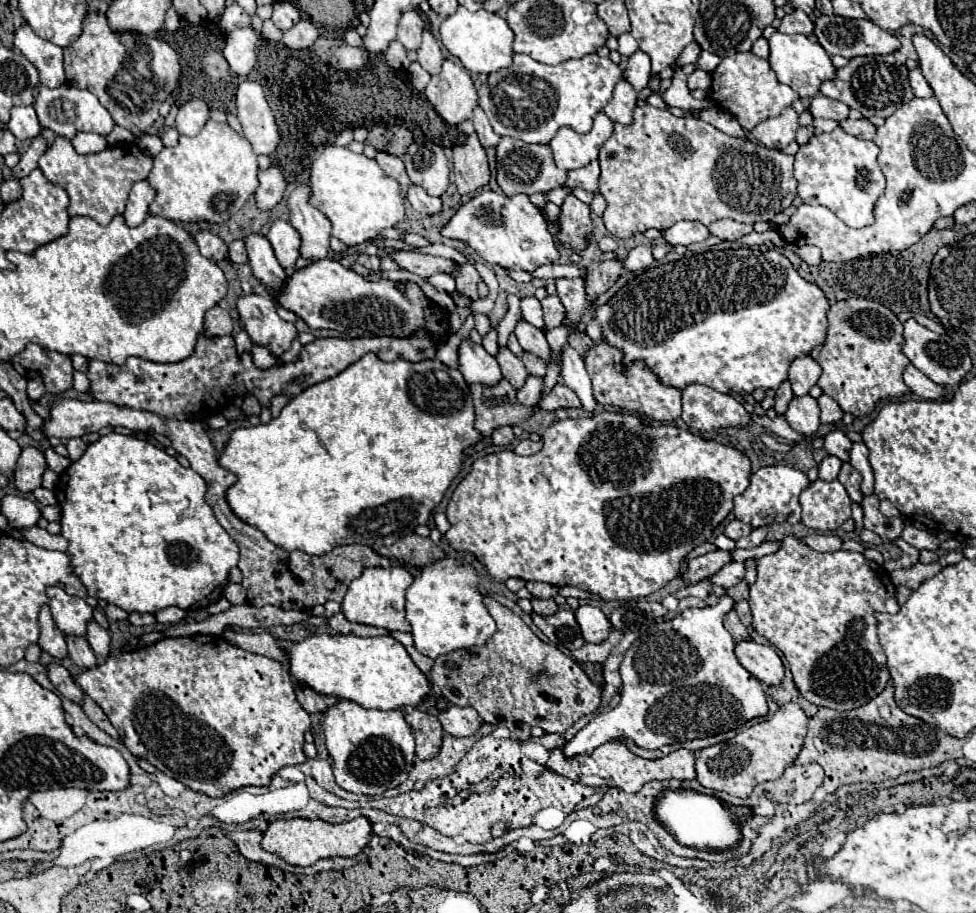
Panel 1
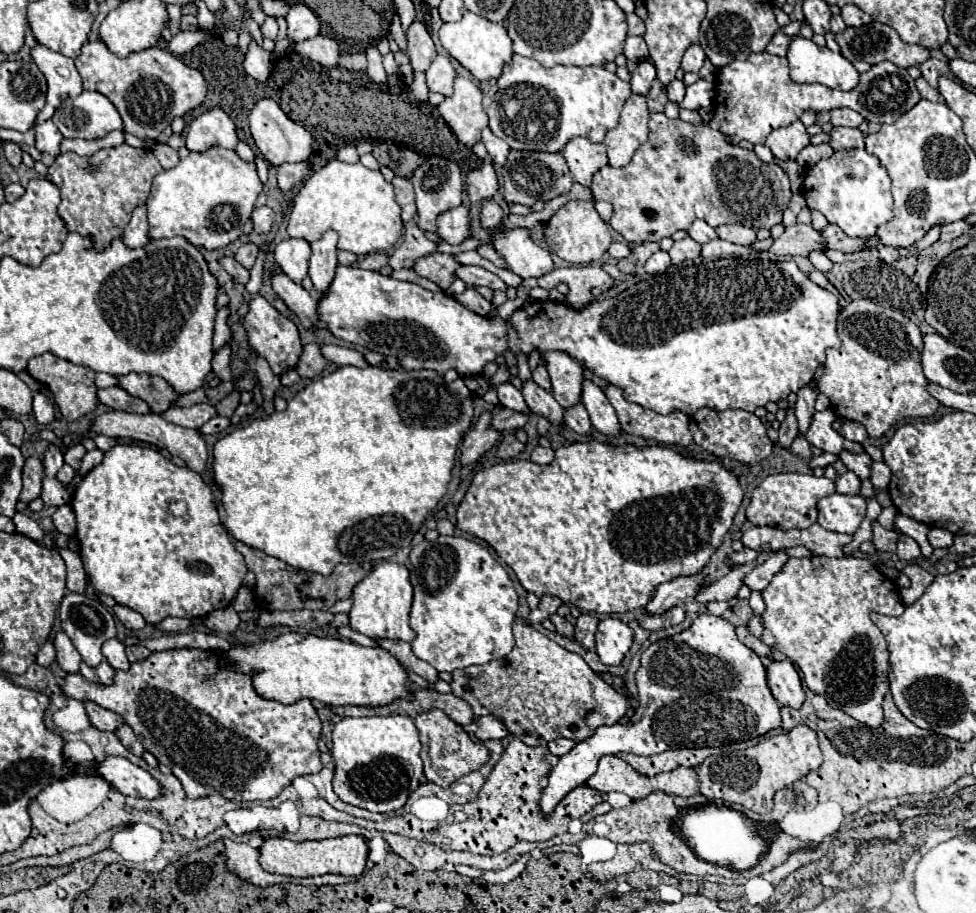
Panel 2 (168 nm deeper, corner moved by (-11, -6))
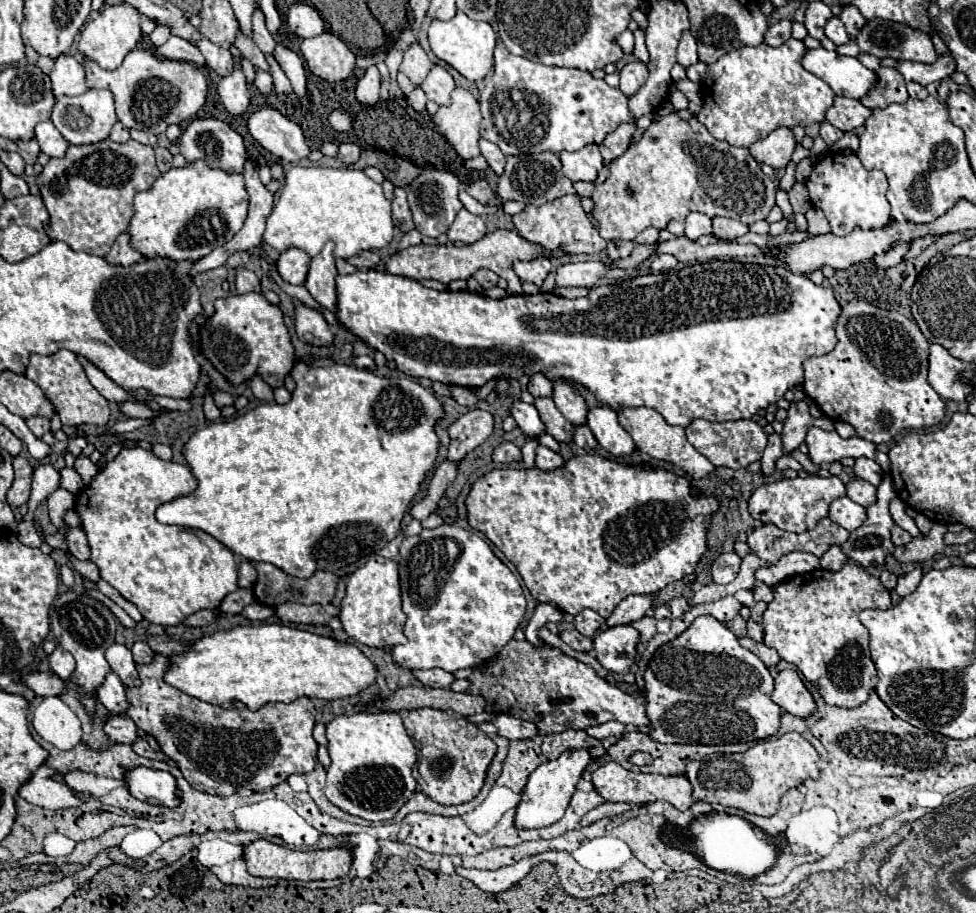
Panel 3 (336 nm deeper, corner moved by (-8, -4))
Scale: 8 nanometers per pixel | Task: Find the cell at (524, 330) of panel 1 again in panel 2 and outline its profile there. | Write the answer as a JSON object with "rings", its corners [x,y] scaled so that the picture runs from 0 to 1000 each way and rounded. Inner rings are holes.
{"rings":[[[557,384],[559,404],[566,413],[566,433],[580,448],[594,439],[596,428],[596,398],[580,384]]]}

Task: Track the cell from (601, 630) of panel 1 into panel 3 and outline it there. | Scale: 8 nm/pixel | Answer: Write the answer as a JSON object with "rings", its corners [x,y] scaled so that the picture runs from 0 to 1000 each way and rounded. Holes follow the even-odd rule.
{"rings":[[[632,685],[628,689],[614,691],[608,700],[612,724],[626,737],[642,737],[653,717],[655,691],[647,685]]]}

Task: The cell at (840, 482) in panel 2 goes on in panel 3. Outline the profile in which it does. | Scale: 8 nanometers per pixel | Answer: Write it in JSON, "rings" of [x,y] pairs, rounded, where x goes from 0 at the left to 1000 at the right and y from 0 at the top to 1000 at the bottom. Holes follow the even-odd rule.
{"rings":[[[876,525],[868,531],[868,544],[884,555],[890,555],[899,549],[899,533],[884,525]]]}

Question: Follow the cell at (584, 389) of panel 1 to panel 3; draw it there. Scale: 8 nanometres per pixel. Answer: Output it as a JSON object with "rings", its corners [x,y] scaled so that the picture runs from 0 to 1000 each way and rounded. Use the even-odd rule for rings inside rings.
{"rings":[[[610,446],[601,455],[601,465],[608,472],[614,487],[628,501],[644,501],[651,494],[647,476],[634,465],[632,452],[620,446]]]}

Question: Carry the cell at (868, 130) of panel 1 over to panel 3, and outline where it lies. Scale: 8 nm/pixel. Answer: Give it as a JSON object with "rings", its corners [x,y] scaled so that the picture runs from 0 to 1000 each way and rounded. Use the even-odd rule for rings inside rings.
{"rings":[[[843,133],[839,148],[841,148],[841,152],[843,152],[847,159],[853,159],[856,154],[860,154],[860,152],[864,150],[864,143],[860,143],[860,141],[856,141],[853,137],[849,137],[847,133]]]}

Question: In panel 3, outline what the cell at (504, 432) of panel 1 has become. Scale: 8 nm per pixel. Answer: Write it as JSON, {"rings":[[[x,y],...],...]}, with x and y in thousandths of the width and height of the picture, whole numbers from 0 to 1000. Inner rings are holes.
{"rings":[[[513,485],[507,496],[505,496],[505,505],[507,507],[526,507],[526,505],[534,505],[534,492],[528,490],[526,485]]]}

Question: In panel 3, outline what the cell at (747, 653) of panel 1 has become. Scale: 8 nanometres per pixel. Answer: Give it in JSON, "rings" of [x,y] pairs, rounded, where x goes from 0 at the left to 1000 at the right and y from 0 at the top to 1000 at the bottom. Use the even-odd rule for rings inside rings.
{"rings":[[[810,733],[796,737],[792,768],[802,779],[806,779],[815,785],[821,785],[821,788],[825,788],[837,779],[831,757],[825,752],[825,748],[817,739],[817,735],[810,735]]]}

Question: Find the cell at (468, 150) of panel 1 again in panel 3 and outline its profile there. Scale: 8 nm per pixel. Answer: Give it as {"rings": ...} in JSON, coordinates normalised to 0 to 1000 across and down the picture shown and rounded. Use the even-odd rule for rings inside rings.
{"rings":[[[491,196],[491,198],[483,200],[478,209],[481,209],[481,214],[487,216],[493,225],[501,225],[501,222],[507,218],[507,214],[505,214],[505,209],[503,209],[503,205],[501,205],[501,200],[499,200],[497,196]]]}

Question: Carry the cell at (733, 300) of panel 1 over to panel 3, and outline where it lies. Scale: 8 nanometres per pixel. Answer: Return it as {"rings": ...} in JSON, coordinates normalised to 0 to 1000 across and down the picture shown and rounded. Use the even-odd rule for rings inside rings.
{"rings":[[[726,286],[714,288],[710,292],[694,297],[673,299],[673,301],[653,301],[640,308],[632,308],[626,312],[606,314],[603,323],[597,327],[579,327],[569,321],[550,321],[550,323],[519,323],[515,327],[503,327],[495,321],[483,319],[446,319],[438,317],[431,310],[401,301],[388,299],[384,295],[366,297],[362,301],[345,301],[345,347],[347,352],[364,365],[372,376],[390,384],[397,393],[407,398],[407,404],[417,413],[438,413],[442,417],[452,417],[456,422],[470,422],[470,424],[495,424],[499,417],[517,413],[517,415],[532,415],[534,411],[548,411],[556,409],[560,415],[577,415],[583,419],[591,419],[601,424],[618,446],[634,450],[636,446],[667,446],[671,448],[685,465],[704,468],[710,459],[718,457],[731,463],[739,461],[755,461],[755,459],[769,459],[778,448],[794,444],[806,426],[823,419],[823,395],[833,389],[849,387],[856,376],[856,352],[862,345],[862,334],[858,332],[853,317],[845,317],[835,312],[825,301],[813,301],[802,290],[788,292],[788,290],[769,290],[769,288],[755,288],[755,286]]]}

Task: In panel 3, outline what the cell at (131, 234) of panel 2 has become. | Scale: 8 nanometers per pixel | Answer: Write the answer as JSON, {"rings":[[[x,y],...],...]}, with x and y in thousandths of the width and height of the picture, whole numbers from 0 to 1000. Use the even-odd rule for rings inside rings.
{"rings":[[[124,255],[120,260],[120,264],[116,266],[114,275],[108,279],[108,286],[114,290],[124,290],[124,292],[132,292],[136,288],[147,286],[147,281],[132,268],[132,257]]]}

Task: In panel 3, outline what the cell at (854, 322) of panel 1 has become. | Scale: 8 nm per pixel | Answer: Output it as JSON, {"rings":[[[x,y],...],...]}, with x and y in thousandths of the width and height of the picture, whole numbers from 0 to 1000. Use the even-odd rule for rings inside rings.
{"rings":[[[870,330],[864,334],[856,363],[860,371],[856,382],[841,391],[829,391],[829,395],[823,400],[825,433],[839,444],[843,455],[853,461],[870,463],[878,479],[899,487],[915,483],[915,479],[919,479],[925,470],[950,470],[966,461],[968,439],[950,417],[952,373],[946,369],[935,349],[929,349],[919,341],[899,338],[888,330]]]}

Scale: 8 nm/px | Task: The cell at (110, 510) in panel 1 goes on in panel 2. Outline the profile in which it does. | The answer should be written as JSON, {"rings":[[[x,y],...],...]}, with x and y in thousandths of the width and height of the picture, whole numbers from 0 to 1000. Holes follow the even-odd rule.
{"rings":[[[129,485],[115,490],[107,496],[105,507],[78,531],[72,553],[78,562],[82,610],[96,647],[113,652],[121,663],[141,669],[154,685],[172,674],[197,678],[230,667],[238,660],[250,636],[254,625],[250,610],[242,604],[223,566],[223,558],[217,549],[217,536],[203,518],[193,512],[178,509],[156,490]],[[178,549],[193,551],[193,566],[178,566],[172,562],[172,553]]]}

